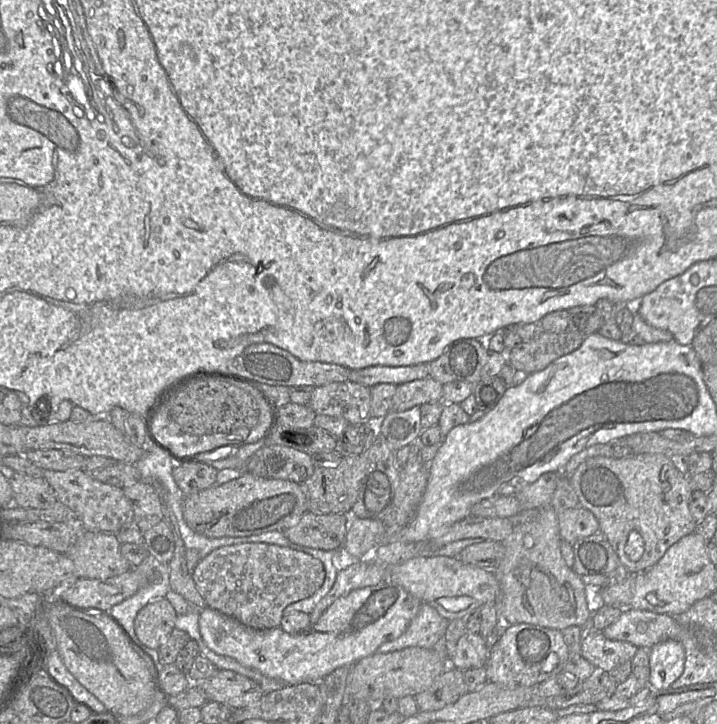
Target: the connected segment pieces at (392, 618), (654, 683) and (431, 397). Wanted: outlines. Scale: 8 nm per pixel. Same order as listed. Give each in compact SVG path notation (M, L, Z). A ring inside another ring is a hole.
M386 579L373 586L352 590L348 595L338 598L316 623L297 634L289 634L280 627L253 629L208 606L199 611L199 631L204 643L215 653L231 657L243 666L255 669L268 678L292 686L304 682L319 682L335 669L351 666L376 653L383 643L394 640L403 634L417 614L421 603L402 586Z
M676 640L660 642L649 649L650 674L648 687L665 690L677 680L684 670L685 649Z
M432 377L397 385L390 412L400 412L424 403L442 402L443 384Z

